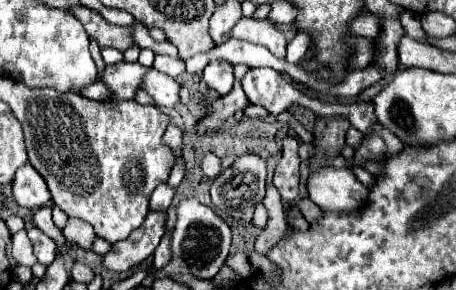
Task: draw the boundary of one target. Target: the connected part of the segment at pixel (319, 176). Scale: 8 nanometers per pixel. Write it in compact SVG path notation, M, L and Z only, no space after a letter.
M324 166L308 176L306 190L316 206L332 212L356 210L368 198L368 188L356 180L350 168Z

